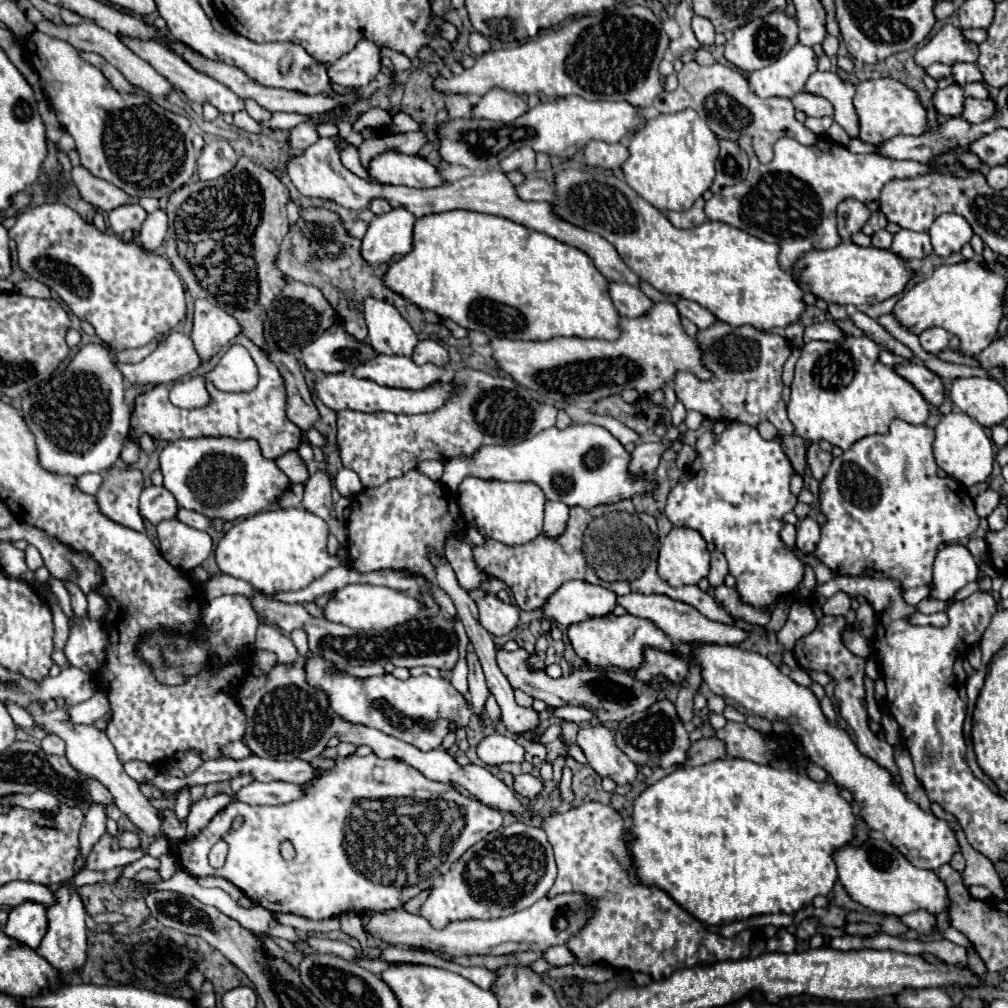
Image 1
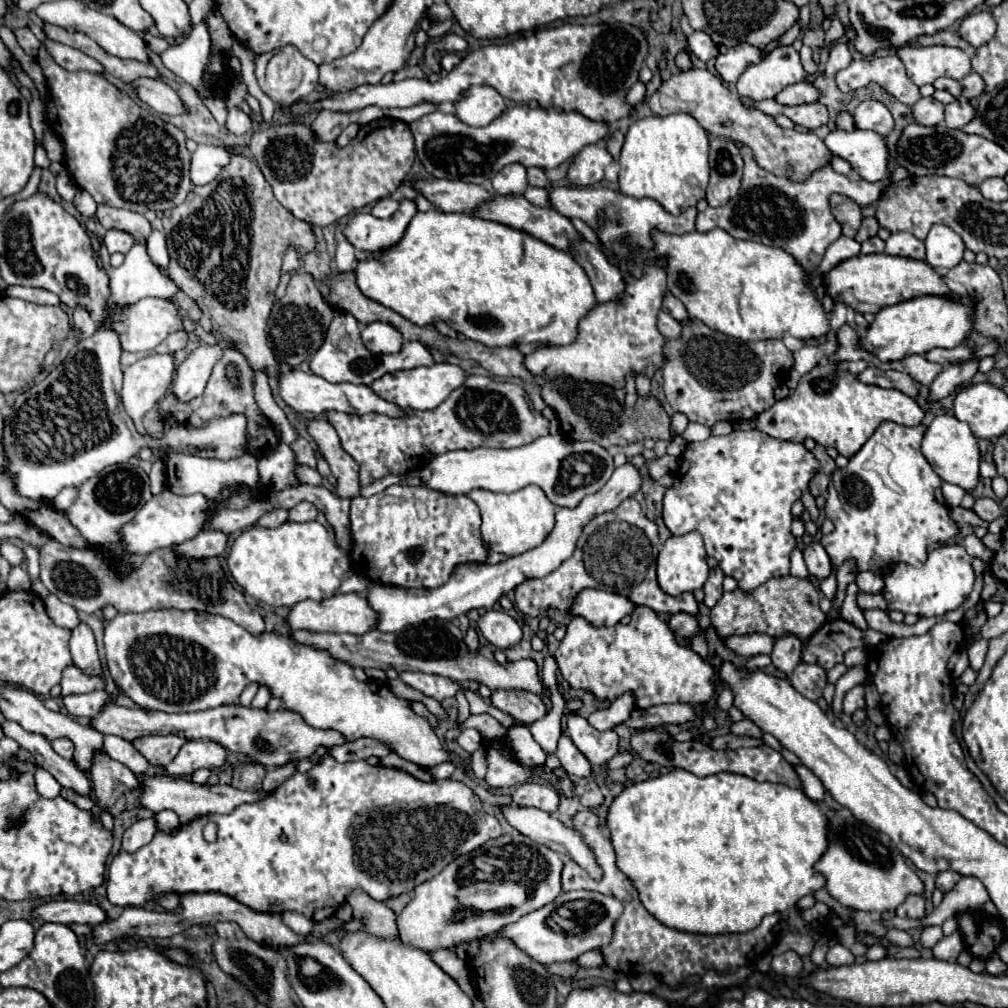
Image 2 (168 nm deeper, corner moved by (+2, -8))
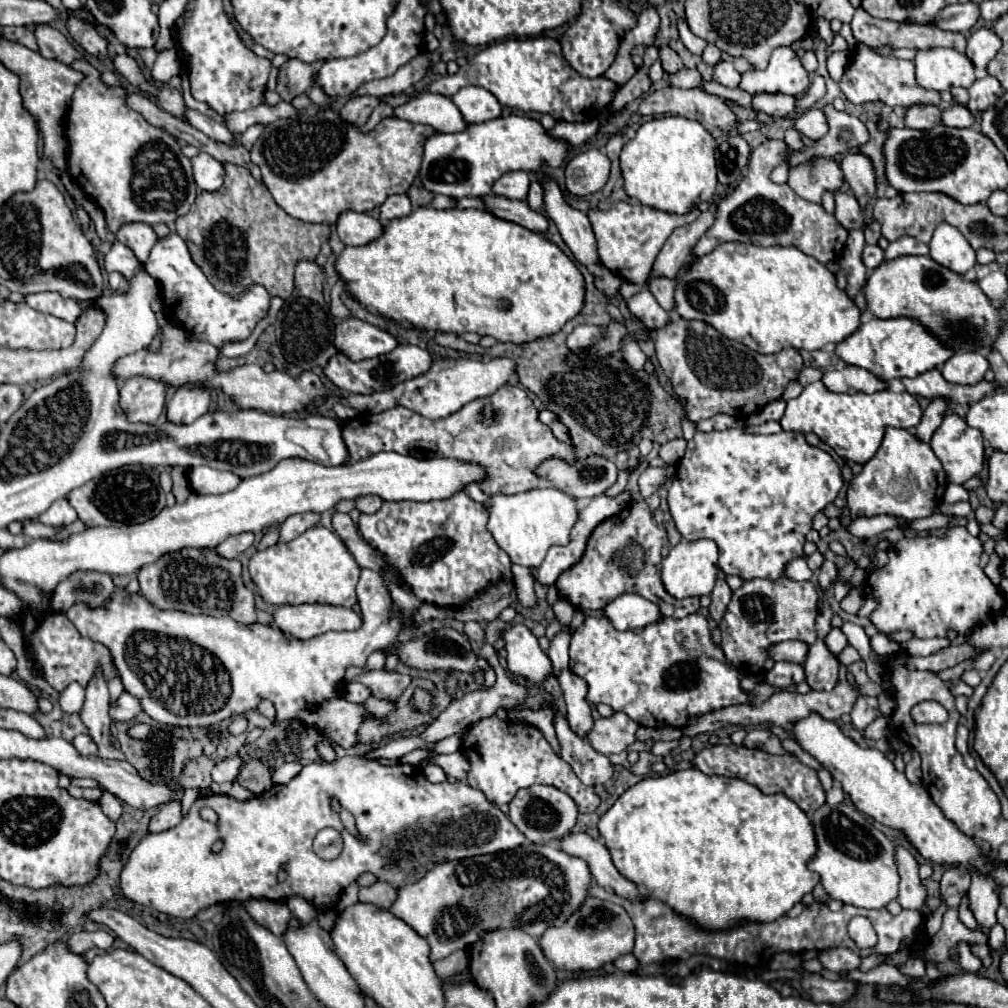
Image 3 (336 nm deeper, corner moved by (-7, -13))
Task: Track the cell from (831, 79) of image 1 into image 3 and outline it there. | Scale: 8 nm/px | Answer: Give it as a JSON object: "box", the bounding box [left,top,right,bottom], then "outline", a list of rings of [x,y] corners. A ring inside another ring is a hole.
{"box":[754,93,796,117],"outline":[[[760,93],[754,95],[754,109],[762,111],[770,117],[786,117],[796,109],[796,97],[786,97],[782,93]]]}

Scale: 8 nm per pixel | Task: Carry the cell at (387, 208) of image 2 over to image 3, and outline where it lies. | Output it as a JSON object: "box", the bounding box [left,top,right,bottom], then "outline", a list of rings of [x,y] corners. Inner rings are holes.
{"box":[380,195,412,225],"outline":[[[390,195],[380,207],[380,221],[388,225],[392,219],[406,217],[412,213],[412,205],[408,195]]]}

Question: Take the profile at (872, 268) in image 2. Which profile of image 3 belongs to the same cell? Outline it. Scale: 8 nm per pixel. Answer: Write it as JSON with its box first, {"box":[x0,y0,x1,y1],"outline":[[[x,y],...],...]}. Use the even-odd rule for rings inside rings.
{"box":[862,255,1002,351],"outline":[[[908,255],[884,261],[870,273],[862,291],[870,311],[878,319],[912,317],[954,351],[990,347],[1002,327],[998,311],[988,303],[982,289],[974,281],[962,281],[958,273],[938,265],[932,257]]]}

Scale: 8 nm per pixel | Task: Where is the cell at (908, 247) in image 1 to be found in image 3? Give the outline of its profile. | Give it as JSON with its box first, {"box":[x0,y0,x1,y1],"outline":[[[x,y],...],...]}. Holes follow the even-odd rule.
{"box":[886,237,930,259],"outline":[[[900,237],[892,241],[890,247],[886,249],[886,259],[896,259],[904,255],[928,255],[928,253],[930,249],[926,243],[920,243],[914,237]]]}

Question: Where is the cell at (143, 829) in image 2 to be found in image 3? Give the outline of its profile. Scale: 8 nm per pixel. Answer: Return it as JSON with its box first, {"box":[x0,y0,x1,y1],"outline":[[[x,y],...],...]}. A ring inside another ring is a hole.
{"box":[150,803,182,833],"outline":[[[168,803],[150,819],[150,833],[168,831],[168,829],[176,827],[180,821],[182,821],[180,803]]]}

